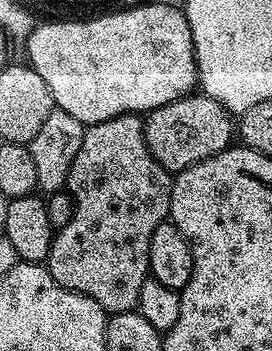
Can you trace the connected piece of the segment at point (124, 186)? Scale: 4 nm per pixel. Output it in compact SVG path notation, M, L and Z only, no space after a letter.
M138 114L118 115L109 121L90 124L84 130L81 149L77 149L77 157L73 157L73 165L69 165L69 177L65 190L75 203L73 217L69 217L69 225L60 227L54 232L51 248L45 260L47 272L51 274L53 281L57 281L57 285L61 285L65 289L76 291L93 301L97 301L97 305L101 305L101 309L105 312L118 313L136 310L139 305L141 285L149 277L149 241L153 237L153 229L157 229L157 225L164 223L171 213L172 182L172 172L166 171L153 157L153 153L149 153L147 143L143 139L143 119Z

